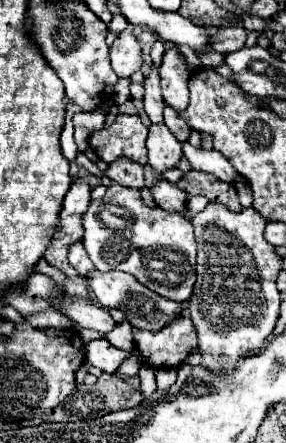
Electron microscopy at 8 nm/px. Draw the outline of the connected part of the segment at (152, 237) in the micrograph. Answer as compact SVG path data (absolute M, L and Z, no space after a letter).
M112 184L102 200L92 200L84 214L82 244L96 270L122 270L166 300L186 302L192 294L196 274L196 238L192 222L180 212L146 206L138 188Z

